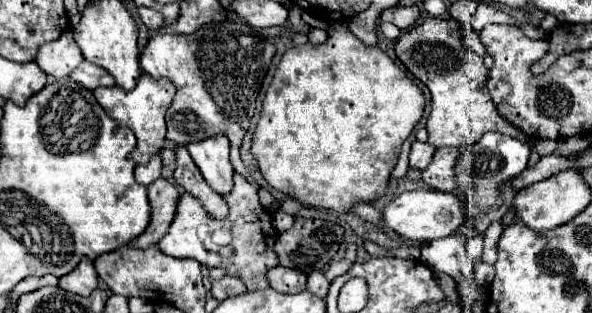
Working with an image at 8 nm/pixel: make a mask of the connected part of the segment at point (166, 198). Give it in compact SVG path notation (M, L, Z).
M164 178L154 180L148 186L148 202L150 202L150 226L130 242L130 246L138 248L150 248L152 244L158 244L158 240L168 232L168 226L174 220L176 214L176 200L178 200L178 188L166 182Z

